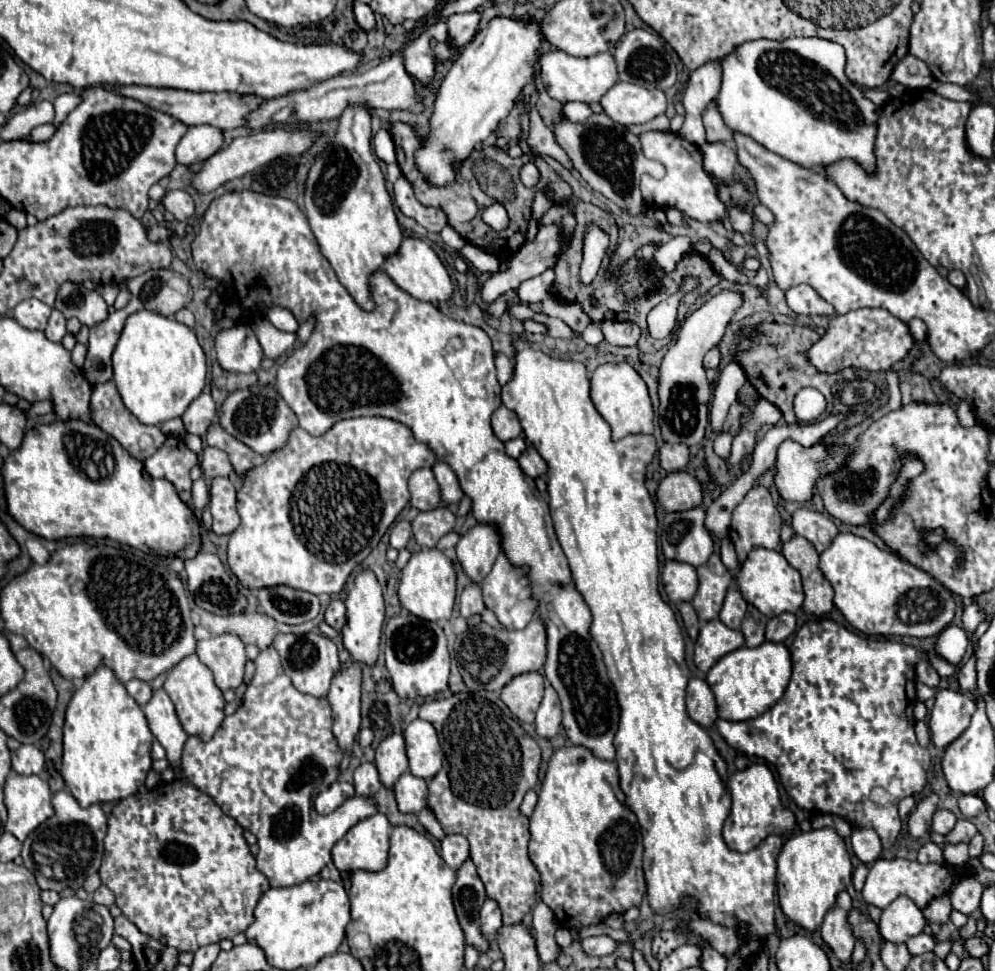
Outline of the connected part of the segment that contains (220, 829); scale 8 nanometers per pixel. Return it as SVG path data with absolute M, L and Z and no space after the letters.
M177 777L171 783L159 783L155 789L131 795L129 799L123 799L113 807L111 817L109 817L109 831L105 837L105 855L103 855L103 863L99 869L99 877L115 893L117 907L123 911L123 915L131 923L137 925L137 929L141 933L145 933L145 935L161 941L161 943L165 941L165 945L171 945L179 951L197 951L201 945L219 943L221 939L233 939L237 933L243 933L253 923L253 909L257 905L257 899L261 899L261 895L269 889L267 877L257 871L255 859L249 853L249 845L243 839L243 827L233 817L225 815L221 811L221 807L209 795L197 791L197 787L193 787L183 777Z

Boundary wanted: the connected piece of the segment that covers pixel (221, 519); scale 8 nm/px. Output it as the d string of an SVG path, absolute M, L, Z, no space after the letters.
M215 477L211 483L211 515L213 533L229 535L239 525L239 515L235 509L235 487L227 477Z

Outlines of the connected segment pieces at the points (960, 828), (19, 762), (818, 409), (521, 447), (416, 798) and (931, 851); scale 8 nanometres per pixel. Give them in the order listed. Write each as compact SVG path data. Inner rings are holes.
M959 819L955 829L947 835L947 843L969 843L971 837L977 833L977 827L969 819Z
M21 745L11 753L11 763L19 775L37 775L45 765L45 757L35 745Z
M805 387L801 389L795 399L793 399L793 409L795 409L795 415L801 423L813 423L817 421L823 411L825 411L825 397L823 393L819 393L817 389L813 387Z
M521 437L511 439L511 441L507 441L507 443L505 443L505 451L507 451L507 455L509 455L509 457L517 459L517 457L525 451L525 441L523 441Z
M403 773L395 787L395 799L401 813L419 813L427 807L427 781L421 777L415 777L411 773Z
M925 843L921 849L919 849L919 859L921 863L939 863L939 865L945 865L945 857L943 857L943 849L935 843Z

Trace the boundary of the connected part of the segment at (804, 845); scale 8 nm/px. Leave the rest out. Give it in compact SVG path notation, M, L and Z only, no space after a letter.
M823 827L793 833L777 857L777 895L783 913L809 931L819 929L825 913L835 905L837 893L851 883L851 873L847 845L835 829Z

